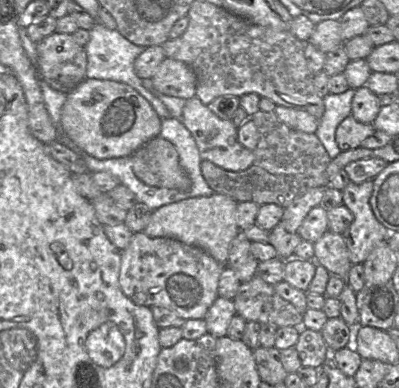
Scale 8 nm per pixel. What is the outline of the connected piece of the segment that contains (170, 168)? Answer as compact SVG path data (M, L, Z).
M157 136L131 155L132 170L144 184L157 188L187 191L191 179L179 164L175 146Z

